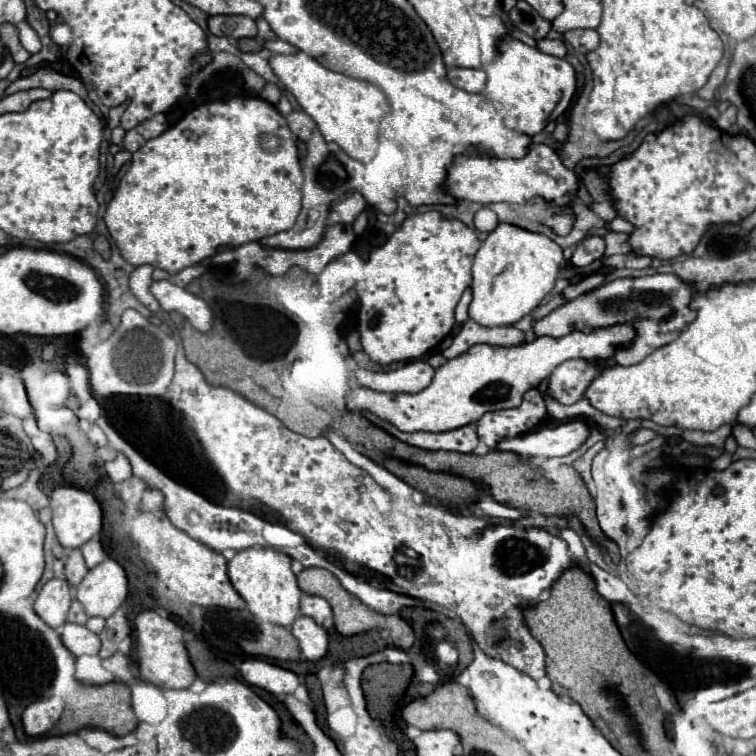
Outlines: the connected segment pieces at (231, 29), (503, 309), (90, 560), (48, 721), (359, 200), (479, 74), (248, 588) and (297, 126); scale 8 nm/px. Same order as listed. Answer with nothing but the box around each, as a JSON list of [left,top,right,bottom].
[[208,15,256,37],[470,223,564,325],[80,539,106,569],[22,699,62,735],[328,193,366,223],[448,67,486,93],[228,547,308,627],[286,109,316,141]]

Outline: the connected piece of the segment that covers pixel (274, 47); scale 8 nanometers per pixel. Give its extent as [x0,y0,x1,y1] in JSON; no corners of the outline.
[264,39,298,55]

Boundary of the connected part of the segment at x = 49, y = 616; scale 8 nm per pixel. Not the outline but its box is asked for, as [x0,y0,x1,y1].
[34,577,72,629]

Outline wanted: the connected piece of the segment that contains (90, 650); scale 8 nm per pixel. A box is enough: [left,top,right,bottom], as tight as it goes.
[62,623,100,655]

